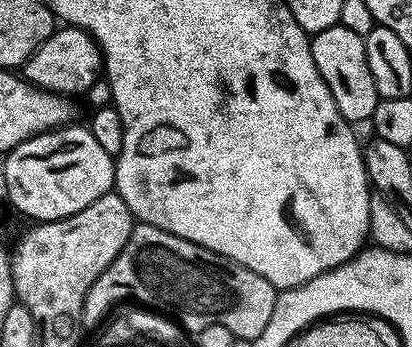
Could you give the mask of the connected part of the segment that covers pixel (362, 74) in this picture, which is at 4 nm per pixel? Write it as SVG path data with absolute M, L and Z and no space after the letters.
M341 23L329 26L329 30L321 30L311 36L313 62L317 62L317 70L321 78L325 78L325 86L329 86L329 94L333 94L333 102L337 102L337 110L352 122L370 121L373 110L379 105L377 86L373 86L373 74L369 74L369 58L365 58L364 37L353 34L353 30L345 30Z

